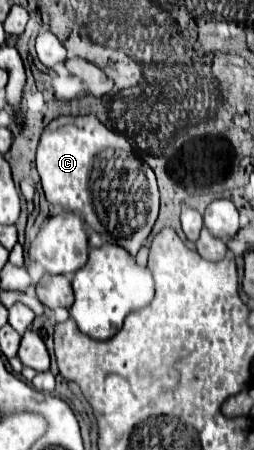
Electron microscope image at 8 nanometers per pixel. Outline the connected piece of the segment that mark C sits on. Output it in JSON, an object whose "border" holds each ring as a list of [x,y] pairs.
{"border":[[[95,115],[57,117],[45,127],[41,135],[41,141],[37,147],[37,171],[49,203],[61,205],[63,209],[79,213],[97,233],[103,235],[107,243],[115,243],[127,249],[131,255],[137,255],[137,251],[143,247],[143,243],[147,241],[157,221],[159,189],[157,189],[153,169],[135,157],[133,147],[129,145],[127,139],[123,141],[117,133],[109,131]]]}

